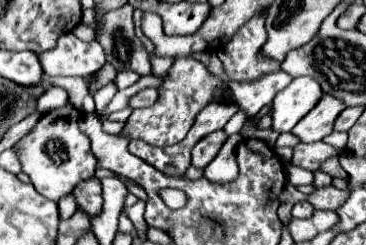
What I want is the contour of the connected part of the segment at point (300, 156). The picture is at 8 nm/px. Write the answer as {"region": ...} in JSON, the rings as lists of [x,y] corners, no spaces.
{"region":[[[300,142],[296,148],[294,148],[294,156],[292,156],[292,164],[294,166],[300,166],[300,168],[306,168],[310,172],[316,172],[320,168],[320,164],[334,156],[336,150],[330,146],[330,144],[324,144],[324,142],[312,142],[312,144],[304,144]]]}

